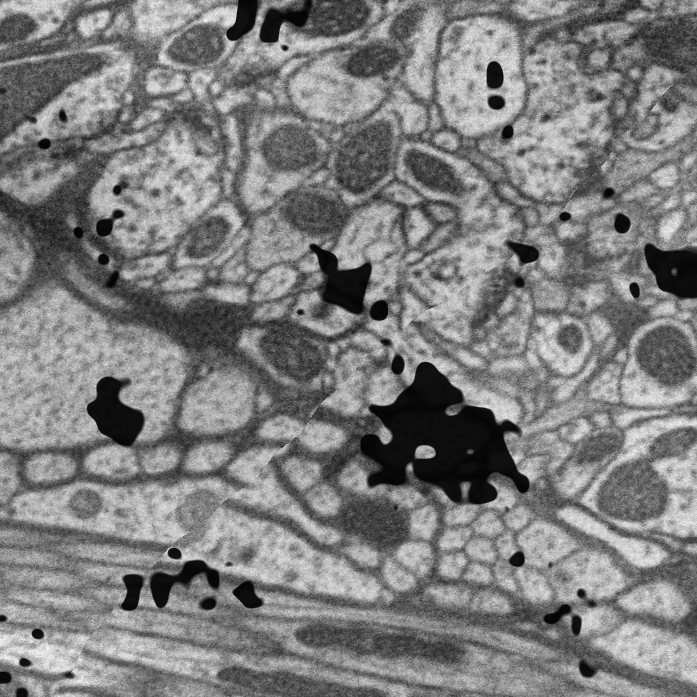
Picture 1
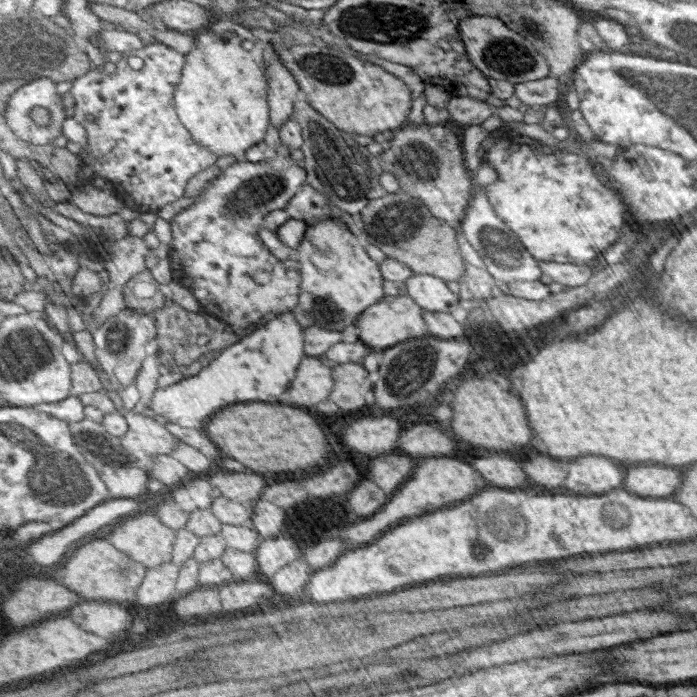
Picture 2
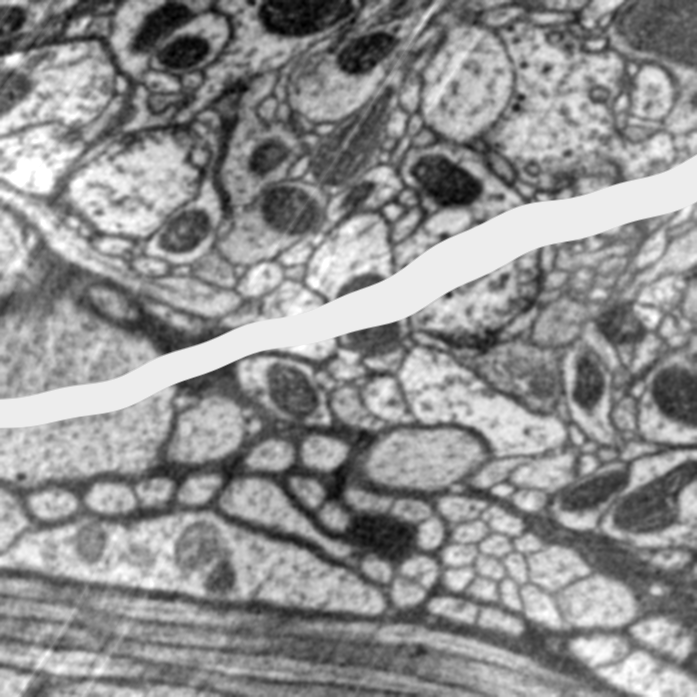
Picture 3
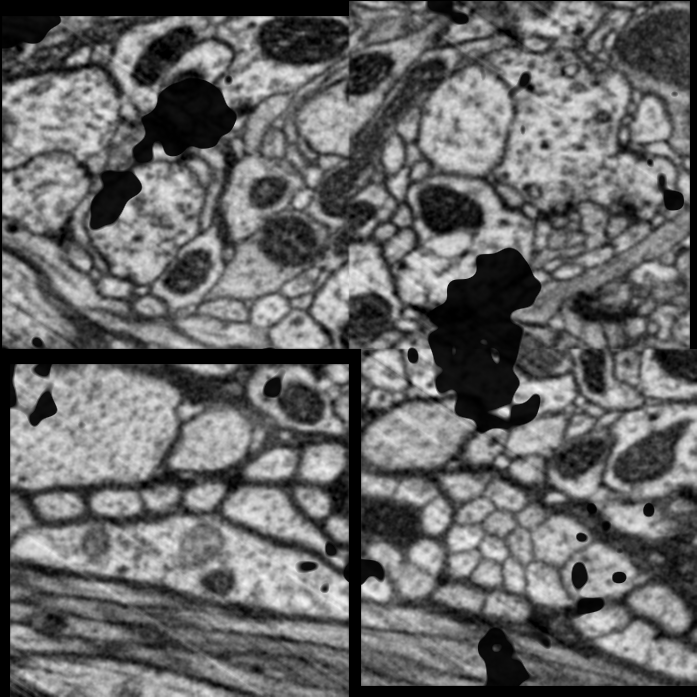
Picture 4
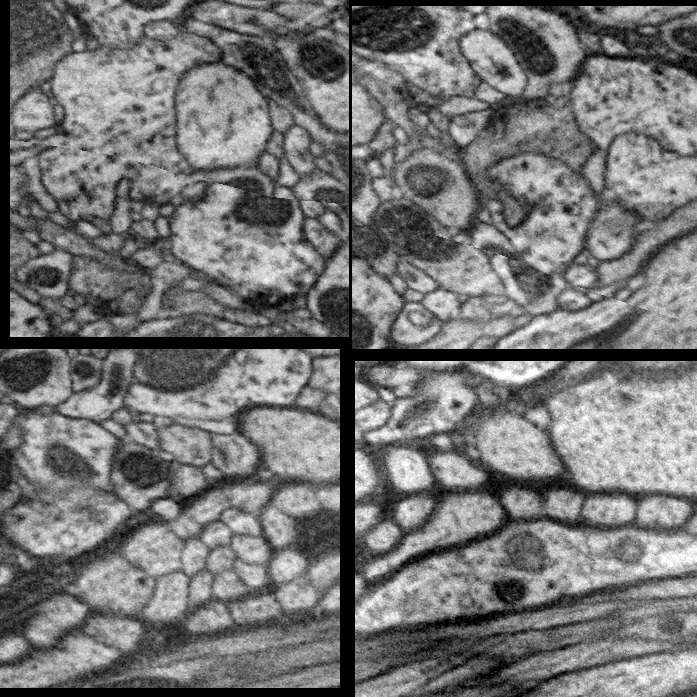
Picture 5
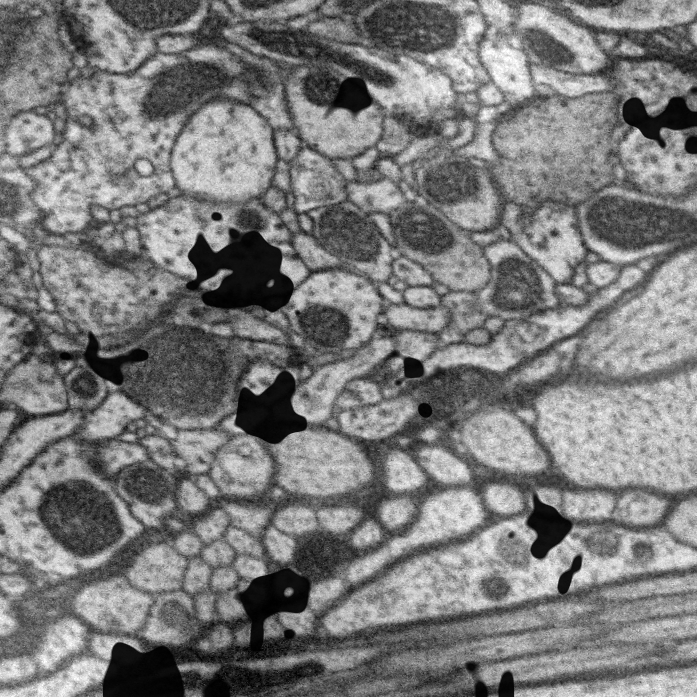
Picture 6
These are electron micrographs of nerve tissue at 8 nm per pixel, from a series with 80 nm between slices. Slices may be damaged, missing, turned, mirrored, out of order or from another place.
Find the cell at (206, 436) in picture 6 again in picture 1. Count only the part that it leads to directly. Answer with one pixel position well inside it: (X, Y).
(545, 443)

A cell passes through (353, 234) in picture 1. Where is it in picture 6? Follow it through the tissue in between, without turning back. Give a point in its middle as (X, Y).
(336, 310)

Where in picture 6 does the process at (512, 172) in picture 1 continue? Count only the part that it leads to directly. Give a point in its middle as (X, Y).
(140, 115)

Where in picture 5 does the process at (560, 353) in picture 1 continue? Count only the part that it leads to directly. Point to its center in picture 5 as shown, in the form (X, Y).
(98, 404)

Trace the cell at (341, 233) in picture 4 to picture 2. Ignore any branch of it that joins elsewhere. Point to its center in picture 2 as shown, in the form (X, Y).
(310, 205)

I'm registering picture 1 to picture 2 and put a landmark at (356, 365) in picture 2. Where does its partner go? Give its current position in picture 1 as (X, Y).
(348, 357)

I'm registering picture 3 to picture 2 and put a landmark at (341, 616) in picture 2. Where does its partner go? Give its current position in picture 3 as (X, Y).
(358, 625)

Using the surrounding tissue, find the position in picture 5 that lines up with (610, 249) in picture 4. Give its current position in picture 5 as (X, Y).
(102, 240)

